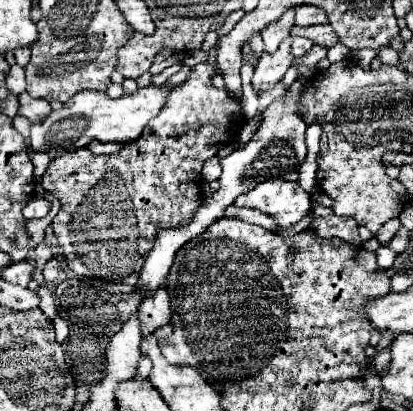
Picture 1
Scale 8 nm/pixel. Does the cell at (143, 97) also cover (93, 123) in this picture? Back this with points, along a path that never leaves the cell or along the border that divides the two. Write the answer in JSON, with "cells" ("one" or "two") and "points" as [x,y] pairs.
{"cells":"one","points":[[118,114]]}

